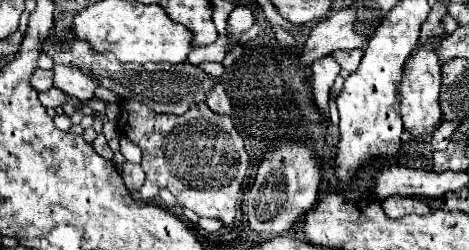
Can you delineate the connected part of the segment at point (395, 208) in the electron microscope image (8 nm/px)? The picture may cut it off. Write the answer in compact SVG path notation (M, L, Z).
M394 195L388 199L382 199L382 209L388 217L404 217L408 213L430 213L430 207L426 205L424 199L420 197L402 197L402 195Z

